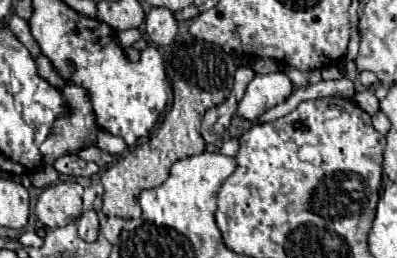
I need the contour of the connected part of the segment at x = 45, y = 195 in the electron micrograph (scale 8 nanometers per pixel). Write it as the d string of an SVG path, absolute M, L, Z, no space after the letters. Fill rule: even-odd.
M70 180L52 184L40 194L34 212L52 230L66 226L82 214L82 192L82 186Z

